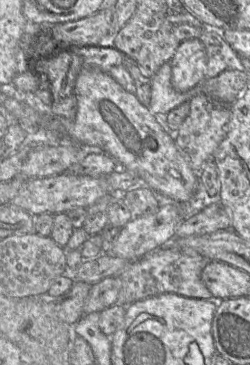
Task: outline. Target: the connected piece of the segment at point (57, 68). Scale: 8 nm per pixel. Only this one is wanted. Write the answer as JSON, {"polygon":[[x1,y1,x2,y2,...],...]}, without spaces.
{"polygon":[[110,43,96,46,74,46,69,51,62,51,47,63,47,74,50,82,49,90,52,94,53,103,51,115,66,117,74,120,77,112,77,100,74,95,76,78,84,67,94,67,109,74,126,91,135,93,135,85,129,72,123,64,124,54,117,50]]}

